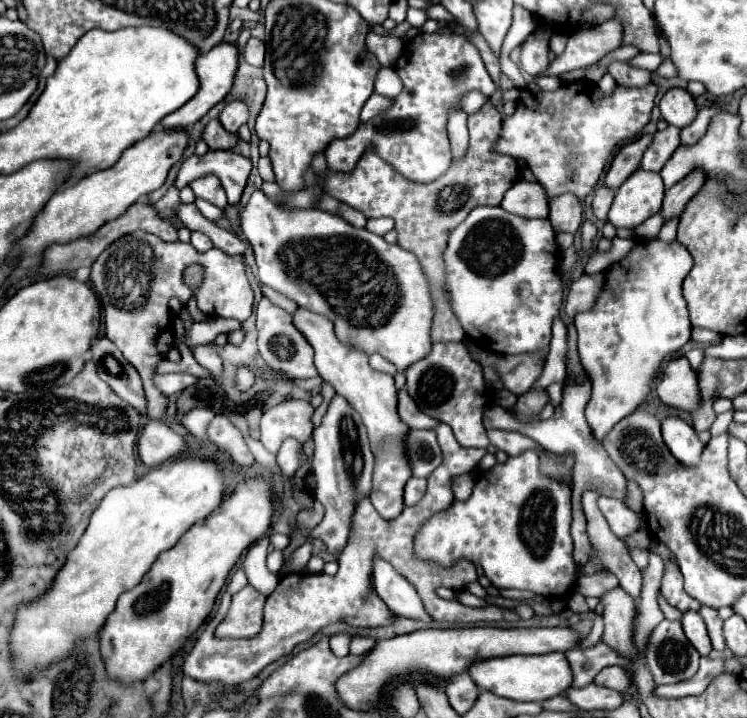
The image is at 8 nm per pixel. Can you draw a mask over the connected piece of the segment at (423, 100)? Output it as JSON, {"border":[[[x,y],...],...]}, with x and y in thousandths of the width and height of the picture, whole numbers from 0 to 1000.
{"border":[[[609,45],[556,50],[550,58],[545,58],[529,100],[539,114],[537,131],[526,136],[515,156],[505,159],[494,170],[481,173],[470,189],[451,192],[435,206],[438,231],[443,237],[467,240],[491,212],[491,206],[502,206],[502,212],[518,228],[526,228],[526,234],[531,234],[531,240],[545,251],[558,256],[580,253],[604,231],[601,192],[596,181],[601,156],[617,153],[617,136],[631,125],[641,125],[652,136],[665,125],[641,78],[641,70],[628,58],[625,50]]]}

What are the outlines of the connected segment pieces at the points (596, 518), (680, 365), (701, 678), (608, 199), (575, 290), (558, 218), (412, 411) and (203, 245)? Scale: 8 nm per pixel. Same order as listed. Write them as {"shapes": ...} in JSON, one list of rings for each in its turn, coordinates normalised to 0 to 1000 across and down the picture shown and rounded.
{"shapes":[[[[783,685],[780,688],[780,708],[786,719],[786,744],[799,766],[802,780],[810,786],[815,797],[821,797],[829,805],[829,816],[834,816],[850,836],[858,825],[858,797],[845,780],[839,760],[834,752],[829,752],[813,733],[813,724],[807,721],[805,710],[799,708],[799,688]]],[[[904,499],[893,504],[893,513],[880,532],[880,549],[888,563],[920,574],[928,574],[938,563],[936,529],[920,499]]],[[[938,916],[938,930],[928,947],[917,947],[912,953],[898,953],[898,955],[880,955],[877,967],[885,972],[912,972],[922,967],[938,967],[952,947],[957,947],[963,939],[971,939],[971,916]]],[[[805,259],[805,262],[799,262],[797,265],[797,270],[794,270],[794,298],[802,304],[802,306],[813,306],[813,295],[815,295],[815,287],[818,287],[818,281],[821,281],[821,265],[815,265],[815,262],[810,262],[810,259]]],[[[802,382],[794,384],[778,384],[772,387],[764,401],[762,401],[762,412],[759,412],[759,440],[767,443],[770,435],[778,432],[788,432],[794,426],[794,418],[799,415],[799,407],[805,404],[805,387]]],[[[751,270],[735,279],[735,309],[743,323],[770,326],[780,309],[778,284],[767,270]]],[[[539,540],[539,543],[534,543],[534,579],[537,579],[537,585],[548,593],[548,596],[566,596],[566,599],[582,599],[585,593],[588,593],[588,588],[582,585],[582,582],[574,582],[574,579],[569,579],[569,574],[564,574],[556,563],[553,563],[553,557],[550,557],[550,552],[545,549],[545,543]]],[[[258,323],[256,340],[258,340],[258,345],[261,345],[264,351],[277,351],[280,345],[285,345],[282,334],[280,334],[274,326],[269,326],[269,323]]]]}

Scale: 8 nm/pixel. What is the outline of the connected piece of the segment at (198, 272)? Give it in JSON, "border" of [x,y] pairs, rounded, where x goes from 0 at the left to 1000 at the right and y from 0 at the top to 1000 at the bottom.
{"border":[[[256,368],[253,373],[248,373],[245,379],[245,390],[250,398],[256,398],[256,404],[264,404],[272,396],[272,370],[266,368]]]}

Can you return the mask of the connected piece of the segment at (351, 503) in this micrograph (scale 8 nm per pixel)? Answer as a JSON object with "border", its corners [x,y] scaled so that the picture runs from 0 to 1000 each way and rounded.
{"border":[[[446,552],[432,588],[419,602],[422,632],[419,632],[419,657],[424,663],[424,688],[422,694],[435,705],[435,721],[427,733],[414,741],[414,749],[427,751],[438,760],[440,772],[454,774],[467,747],[467,724],[475,708],[475,699],[486,691],[494,691],[498,680],[499,632],[494,624],[489,593],[483,582],[459,552]]]}

